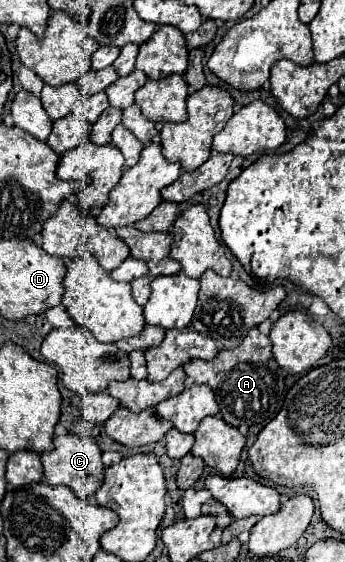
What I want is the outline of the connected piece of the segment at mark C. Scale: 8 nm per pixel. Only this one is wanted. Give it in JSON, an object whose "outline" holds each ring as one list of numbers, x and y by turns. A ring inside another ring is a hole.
{"outline":[[78,435,54,437,54,451,42,455,44,479,50,485,66,485,80,499,92,501,94,493,104,483,104,465,102,465,100,457,102,457,102,449,90,439,84,439,84,437,78,437]]}

